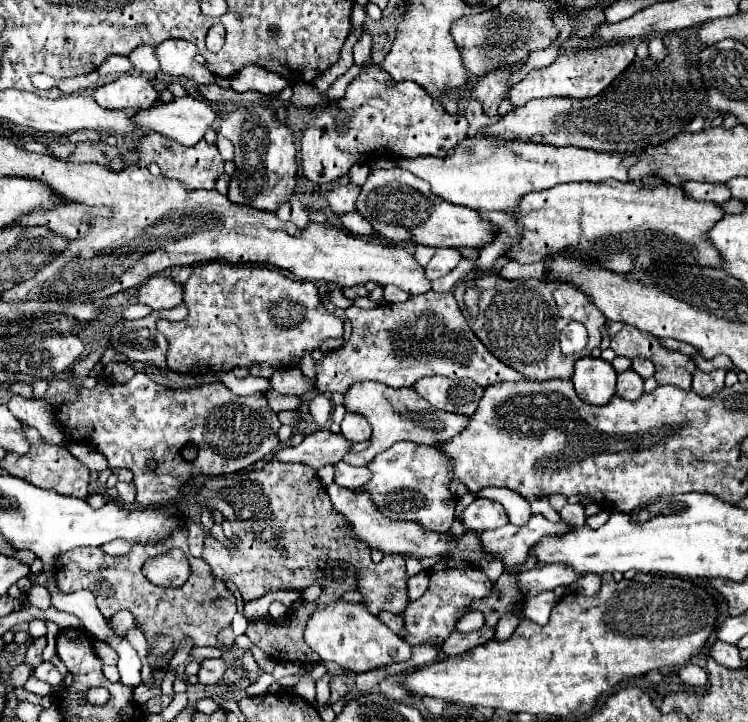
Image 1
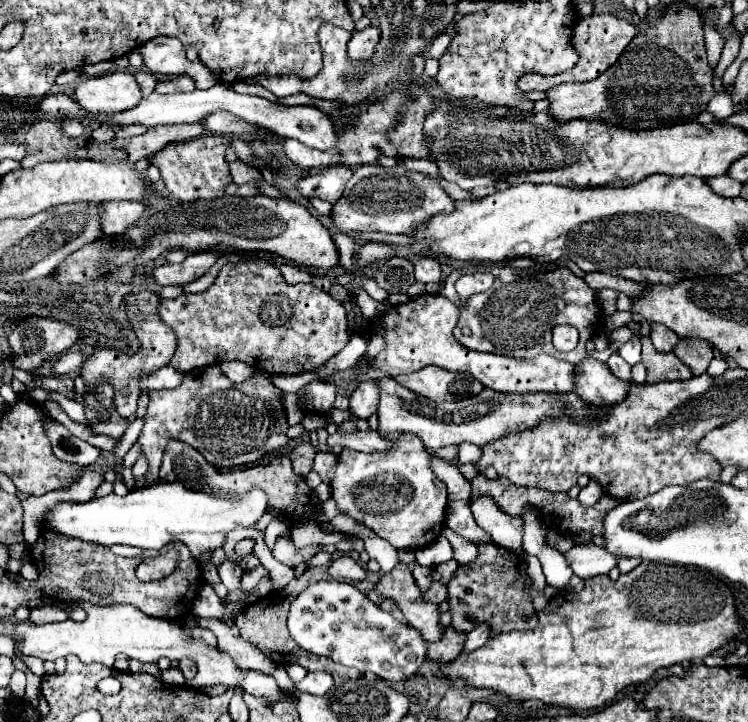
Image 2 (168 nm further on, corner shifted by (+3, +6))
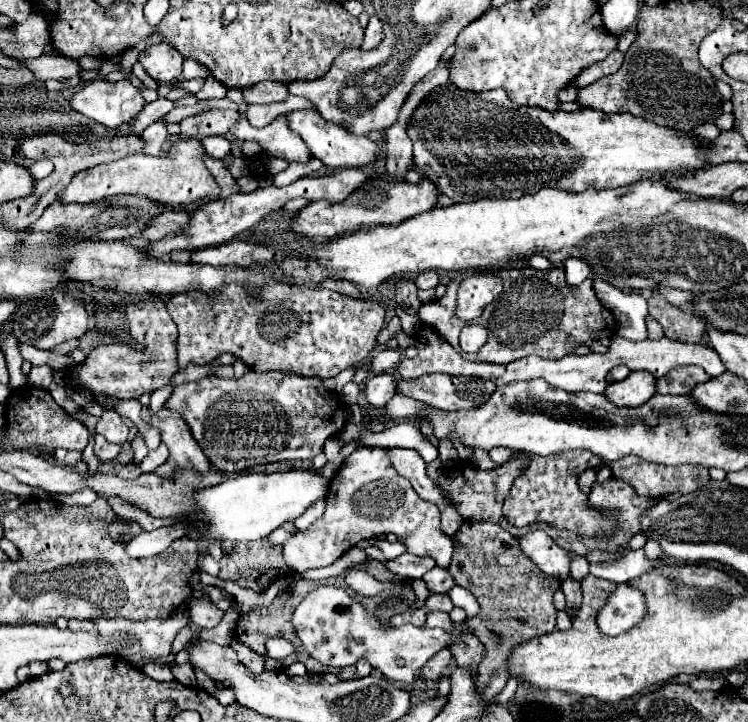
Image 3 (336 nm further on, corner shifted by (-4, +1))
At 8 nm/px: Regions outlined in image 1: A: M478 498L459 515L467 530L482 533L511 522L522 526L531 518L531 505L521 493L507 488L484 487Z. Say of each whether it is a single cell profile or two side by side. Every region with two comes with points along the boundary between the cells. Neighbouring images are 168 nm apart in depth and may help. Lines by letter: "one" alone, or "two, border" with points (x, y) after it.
A: two, border (478, 497), (484, 496), (496, 501), (503, 508), (509, 521)

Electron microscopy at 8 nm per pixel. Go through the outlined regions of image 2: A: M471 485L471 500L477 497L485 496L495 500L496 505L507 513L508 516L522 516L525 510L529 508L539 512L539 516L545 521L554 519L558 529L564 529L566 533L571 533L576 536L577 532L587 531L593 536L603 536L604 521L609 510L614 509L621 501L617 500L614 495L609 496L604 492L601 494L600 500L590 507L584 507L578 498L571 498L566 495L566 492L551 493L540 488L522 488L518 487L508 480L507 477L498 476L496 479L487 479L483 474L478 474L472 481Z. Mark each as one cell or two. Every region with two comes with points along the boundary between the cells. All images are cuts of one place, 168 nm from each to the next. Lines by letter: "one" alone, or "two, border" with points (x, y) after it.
A: one

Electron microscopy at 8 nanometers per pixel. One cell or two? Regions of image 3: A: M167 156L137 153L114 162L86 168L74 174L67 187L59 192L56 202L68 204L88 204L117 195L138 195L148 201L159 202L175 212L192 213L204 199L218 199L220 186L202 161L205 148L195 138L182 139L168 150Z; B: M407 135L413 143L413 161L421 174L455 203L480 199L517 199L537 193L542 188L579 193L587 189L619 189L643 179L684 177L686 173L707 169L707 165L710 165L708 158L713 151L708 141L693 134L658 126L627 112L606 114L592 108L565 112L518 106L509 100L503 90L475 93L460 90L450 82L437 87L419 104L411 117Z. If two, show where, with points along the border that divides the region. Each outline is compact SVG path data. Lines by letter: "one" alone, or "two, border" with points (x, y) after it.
A: one
B: one

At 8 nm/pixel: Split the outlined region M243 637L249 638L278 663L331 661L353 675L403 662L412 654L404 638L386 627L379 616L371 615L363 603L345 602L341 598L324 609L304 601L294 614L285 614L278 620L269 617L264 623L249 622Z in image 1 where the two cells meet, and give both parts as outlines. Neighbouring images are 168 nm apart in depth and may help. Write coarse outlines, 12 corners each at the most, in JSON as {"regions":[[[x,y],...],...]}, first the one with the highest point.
{"regions":[[[341,598],[308,619],[320,661],[362,674],[411,647],[363,603]],[[304,601],[294,614],[249,622],[249,638],[278,663],[319,664],[304,640],[318,610]]]}

